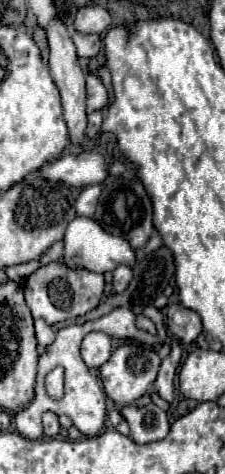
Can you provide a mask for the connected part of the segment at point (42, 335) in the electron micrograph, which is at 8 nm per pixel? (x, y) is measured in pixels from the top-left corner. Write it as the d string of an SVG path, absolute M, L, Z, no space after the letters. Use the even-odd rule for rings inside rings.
M37 319L37 321L35 321L35 335L37 335L37 343L39 343L41 347L47 347L47 345L53 343L53 339L55 339L53 329L51 329L43 319Z

